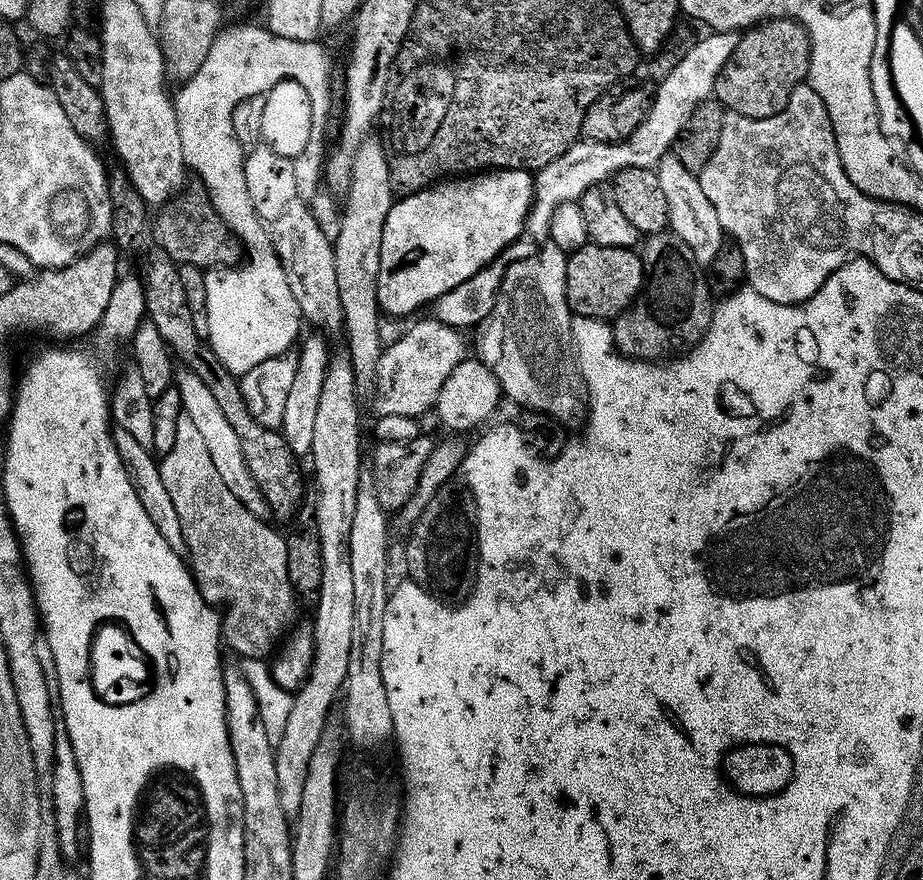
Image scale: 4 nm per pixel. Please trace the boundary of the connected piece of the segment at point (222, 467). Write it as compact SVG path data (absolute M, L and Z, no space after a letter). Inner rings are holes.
M180 370L175 373L174 386L182 394L183 415L194 418L194 423L201 431L202 438L205 439L206 446L210 450L210 459L214 461L214 470L218 470L218 476L222 478L222 482L226 482L226 488L255 516L267 517L270 509L246 466L246 458L242 454L242 442L238 442L238 434L234 434L234 426L230 426L226 414L222 414L222 409L218 406L218 401L214 399L214 394L210 394L210 386L206 386L206 382L202 382L202 378L198 378L198 374L189 370Z

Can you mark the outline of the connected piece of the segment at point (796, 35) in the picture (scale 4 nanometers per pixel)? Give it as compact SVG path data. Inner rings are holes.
M775 17L747 29L737 41L731 58L716 76L715 99L727 110L761 120L781 113L790 94L809 72L809 34L792 17Z

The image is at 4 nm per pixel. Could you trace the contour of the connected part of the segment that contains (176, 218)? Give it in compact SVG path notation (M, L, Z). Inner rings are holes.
M189 181L178 195L167 201L152 226L152 239L161 251L179 265L196 265L202 269L233 267L242 258L242 245L229 224L214 207L203 182Z

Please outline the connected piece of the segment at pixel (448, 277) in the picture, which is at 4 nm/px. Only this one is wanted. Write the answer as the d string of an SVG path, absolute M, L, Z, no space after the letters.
M502 168L449 178L420 192L401 195L393 203L382 232L380 277L376 283L379 311L384 314L389 312L392 316L408 316L423 304L431 305L442 294L454 290L483 270L504 252L507 244L521 239L525 220L532 208L533 181L531 171Z

